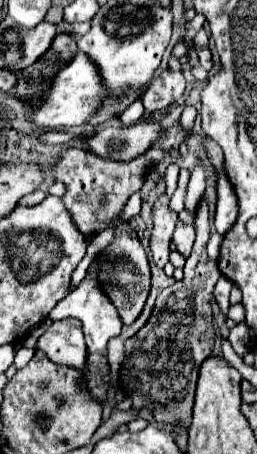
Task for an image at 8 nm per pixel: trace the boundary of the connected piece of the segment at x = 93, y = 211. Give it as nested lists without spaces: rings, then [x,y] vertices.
[[[71,148],[63,152],[63,158],[57,162],[57,170],[53,174],[57,180],[67,184],[63,202],[65,202],[65,208],[73,214],[79,230],[89,238],[91,234],[107,228],[111,220],[117,218],[117,214],[121,212],[121,206],[129,200],[129,196],[141,188],[143,174],[147,172],[147,168],[151,164],[161,162],[165,156],[167,156],[167,150],[151,148],[141,158],[135,158],[131,162],[115,162],[79,148]]]

